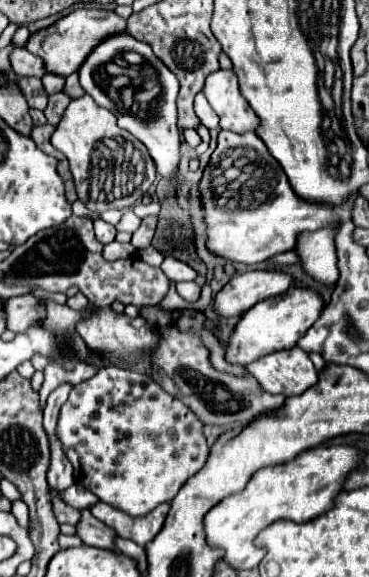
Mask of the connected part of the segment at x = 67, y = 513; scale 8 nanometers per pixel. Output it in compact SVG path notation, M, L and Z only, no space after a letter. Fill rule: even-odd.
M49 490L51 494L51 504L53 504L53 514L57 518L57 522L67 522L67 524L77 524L79 520L79 510L75 510L73 506L67 506L61 498L59 498L59 490Z

